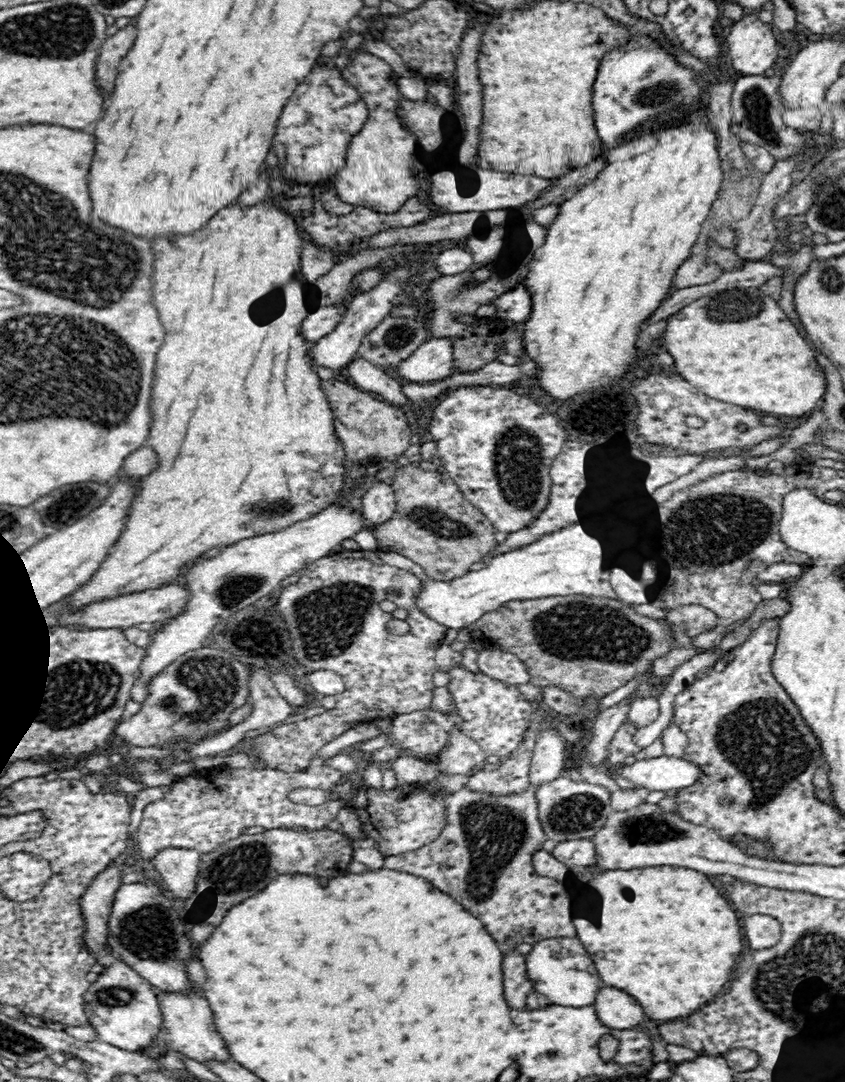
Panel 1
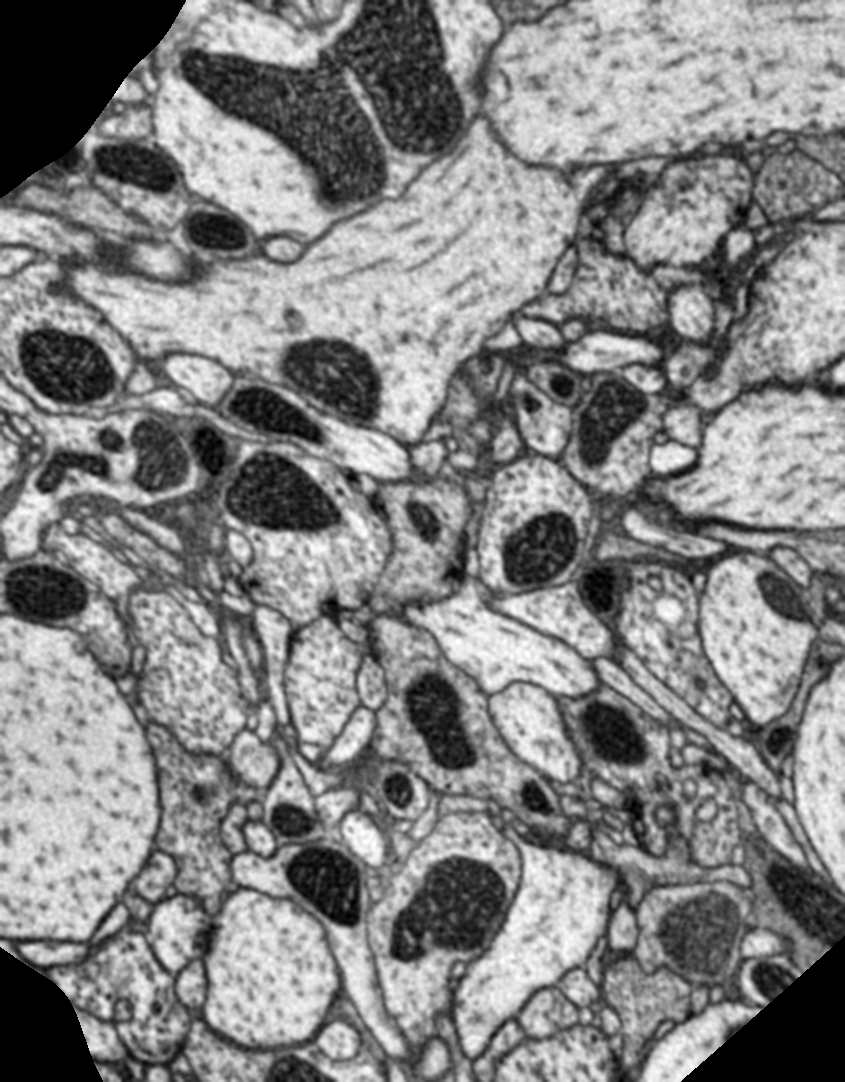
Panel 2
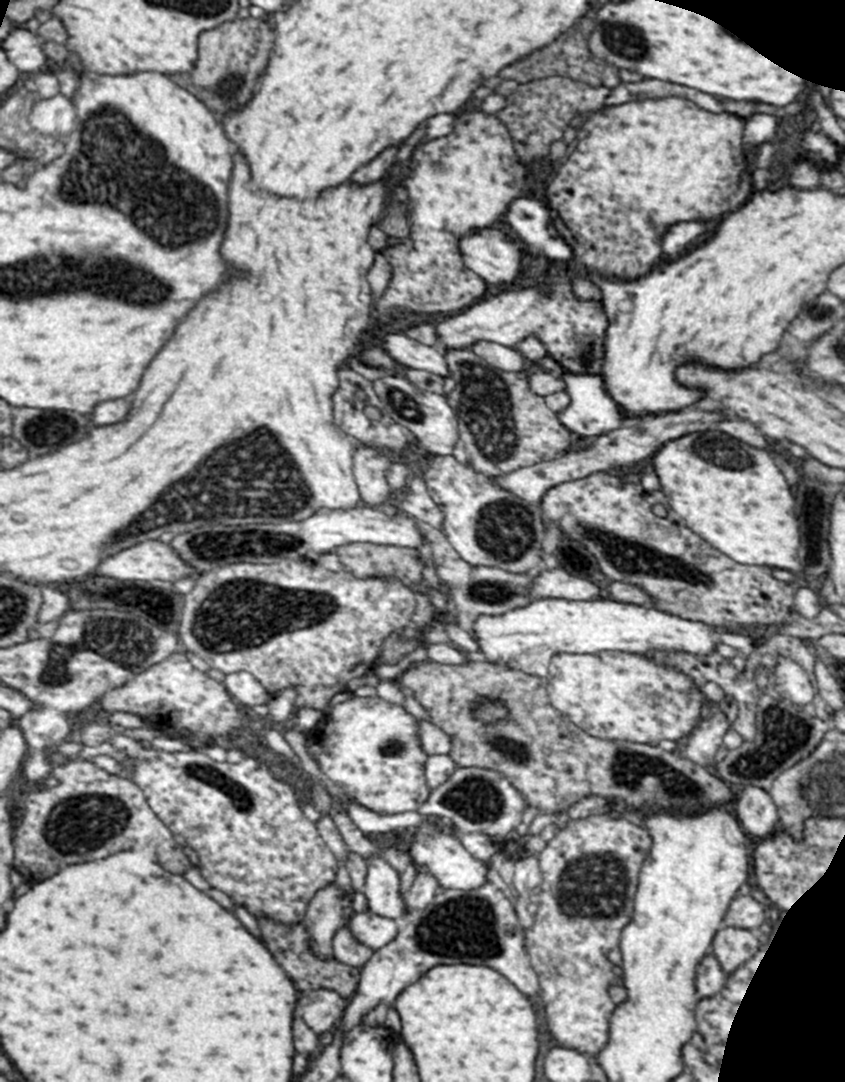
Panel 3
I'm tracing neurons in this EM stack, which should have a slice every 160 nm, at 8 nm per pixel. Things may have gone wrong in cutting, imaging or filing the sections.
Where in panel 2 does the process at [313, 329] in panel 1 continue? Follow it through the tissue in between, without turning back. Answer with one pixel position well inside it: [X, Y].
[539, 335]

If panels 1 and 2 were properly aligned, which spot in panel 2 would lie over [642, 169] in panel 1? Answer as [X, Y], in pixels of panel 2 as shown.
[828, 447]

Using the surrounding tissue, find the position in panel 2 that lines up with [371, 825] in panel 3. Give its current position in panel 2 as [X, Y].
[295, 735]

